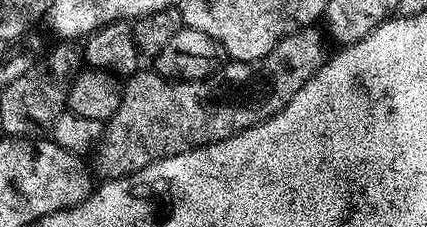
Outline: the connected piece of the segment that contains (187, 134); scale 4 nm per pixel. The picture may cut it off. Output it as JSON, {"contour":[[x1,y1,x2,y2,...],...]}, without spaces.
{"contour":[[316,25,304,26,301,30,288,34,258,62,226,61,220,70,210,74,201,82,175,82,152,68,146,70,141,68,136,74,128,75,121,91,119,108,114,112,113,117,108,119,105,135,91,158,91,166,96,177,101,180,125,178,128,174,139,172,164,158,179,156,200,146,227,140,275,116,288,104,291,96,295,96,295,92,299,92,299,88,303,88,303,84,307,84,307,80,311,80,311,76,315,76,315,72,319,72,319,68,325,63,326,35,324,33,321,35,317,29]]}

